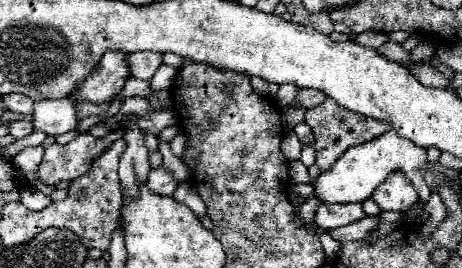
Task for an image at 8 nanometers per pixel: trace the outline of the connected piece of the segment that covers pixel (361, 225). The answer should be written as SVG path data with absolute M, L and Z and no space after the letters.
M370 215L370 217L362 217L360 221L354 221L350 225L330 229L330 235L340 243L344 243L344 241L364 241L364 239L372 237L378 223L380 223L380 215Z

